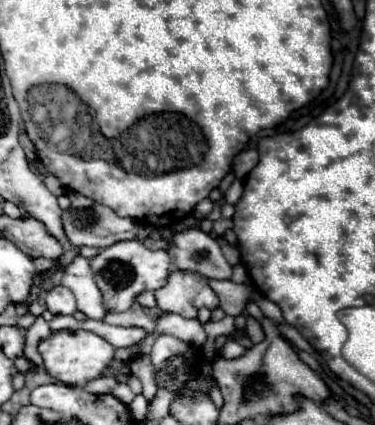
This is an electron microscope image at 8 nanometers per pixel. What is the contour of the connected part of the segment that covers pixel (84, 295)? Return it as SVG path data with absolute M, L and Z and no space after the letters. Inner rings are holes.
M76 257L66 267L64 277L62 277L62 285L74 293L80 313L84 313L88 319L104 319L106 309L102 303L102 293L96 287L88 259Z

